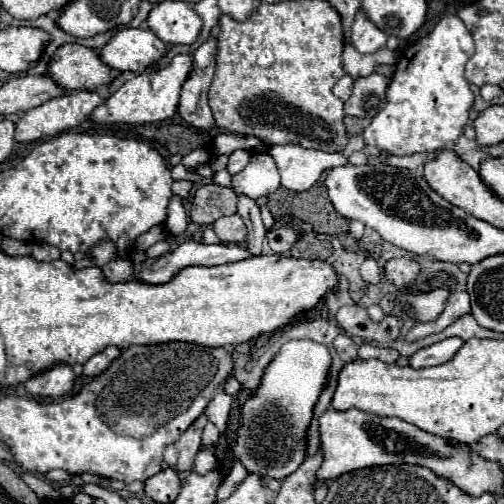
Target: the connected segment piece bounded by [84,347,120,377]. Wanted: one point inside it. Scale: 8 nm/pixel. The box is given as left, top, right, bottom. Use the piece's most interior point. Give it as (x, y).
(95, 365)

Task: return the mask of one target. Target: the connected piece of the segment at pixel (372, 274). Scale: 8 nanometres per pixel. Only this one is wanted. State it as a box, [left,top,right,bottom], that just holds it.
[360,259,382,283]

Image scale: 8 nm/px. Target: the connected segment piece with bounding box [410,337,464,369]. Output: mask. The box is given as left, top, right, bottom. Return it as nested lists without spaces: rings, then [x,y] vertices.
[[[450,337],[450,339],[444,339],[440,343],[434,343],[418,353],[414,353],[410,357],[410,367],[414,369],[420,369],[420,367],[434,367],[434,365],[442,365],[446,361],[450,361],[458,349],[464,345],[462,339],[458,337]]]

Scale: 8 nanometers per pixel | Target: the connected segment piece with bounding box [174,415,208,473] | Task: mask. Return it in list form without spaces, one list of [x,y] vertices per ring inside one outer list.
[[[200,415],[200,417],[180,435],[180,439],[174,443],[176,449],[178,449],[178,465],[176,465],[176,469],[178,469],[180,473],[192,469],[194,457],[196,457],[200,445],[202,445],[202,443],[200,443],[200,441],[202,441],[200,437],[202,437],[202,429],[204,429],[206,423],[208,423],[206,415]]]

